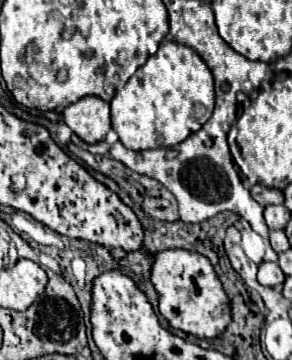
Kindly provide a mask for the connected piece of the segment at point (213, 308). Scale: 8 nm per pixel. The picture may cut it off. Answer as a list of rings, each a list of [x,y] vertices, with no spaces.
[[[187,249],[159,251],[153,257],[151,279],[157,281],[155,291],[159,295],[159,313],[171,327],[195,335],[197,339],[213,339],[231,323],[231,299],[205,255]]]

